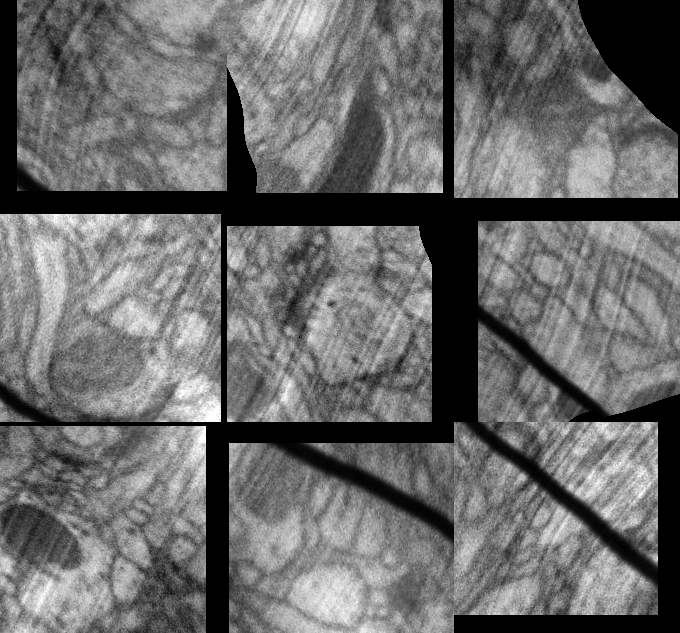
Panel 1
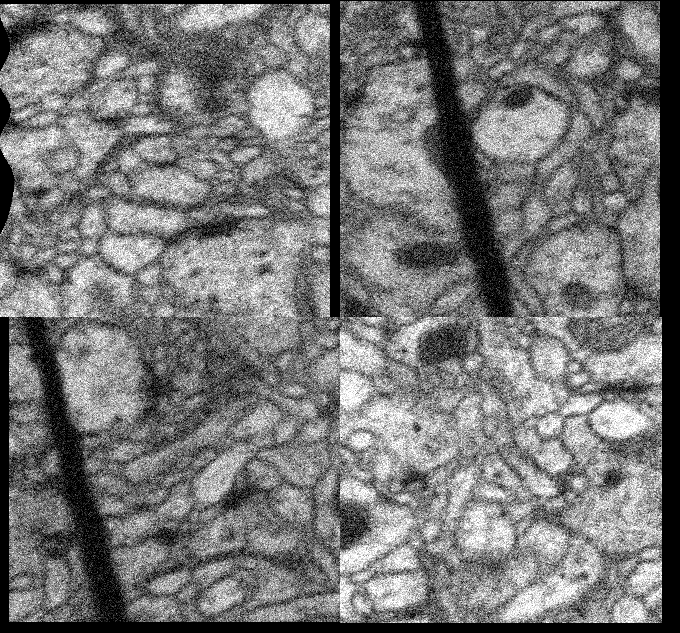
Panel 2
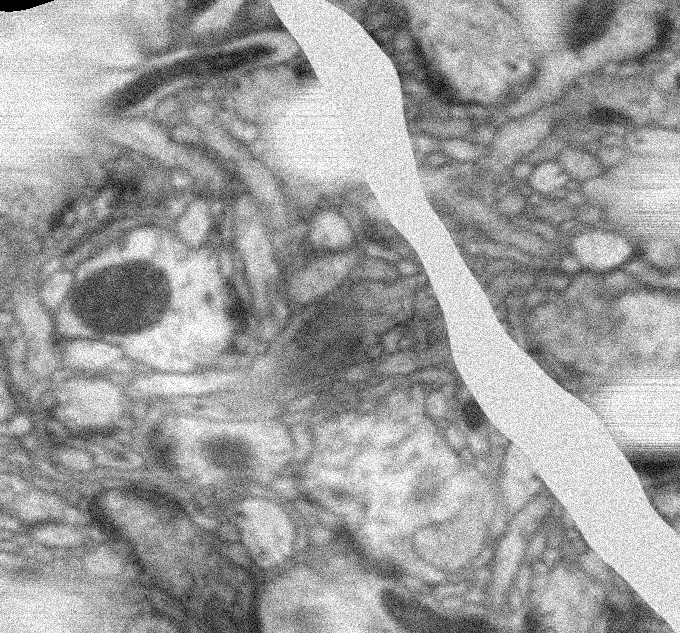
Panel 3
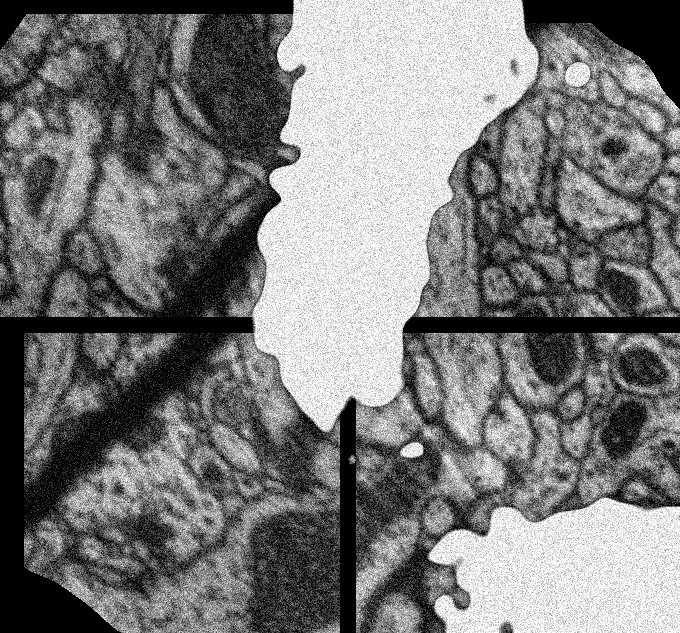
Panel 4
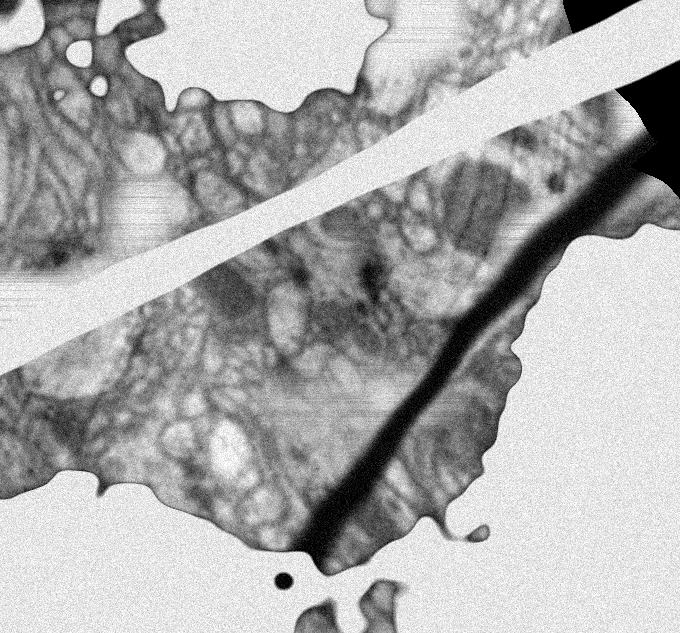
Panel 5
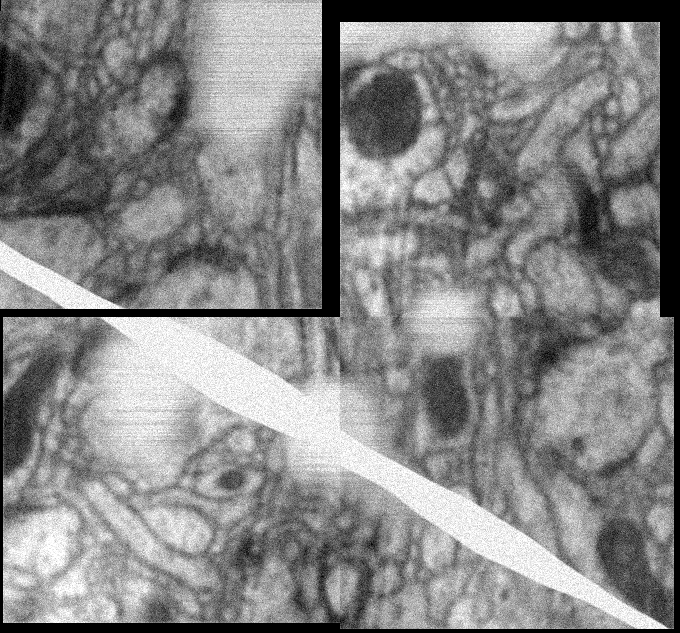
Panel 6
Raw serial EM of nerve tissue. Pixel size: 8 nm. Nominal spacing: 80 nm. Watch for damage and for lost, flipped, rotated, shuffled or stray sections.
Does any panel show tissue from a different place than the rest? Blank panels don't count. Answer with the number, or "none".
4

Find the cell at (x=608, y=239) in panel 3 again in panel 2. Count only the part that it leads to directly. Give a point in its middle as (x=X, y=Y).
(x=225, y=595)

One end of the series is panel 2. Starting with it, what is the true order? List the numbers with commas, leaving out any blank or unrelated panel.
2, 5, 1, 6, 3

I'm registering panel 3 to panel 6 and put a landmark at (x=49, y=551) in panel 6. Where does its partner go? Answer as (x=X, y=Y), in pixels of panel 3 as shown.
(x=572, y=591)

